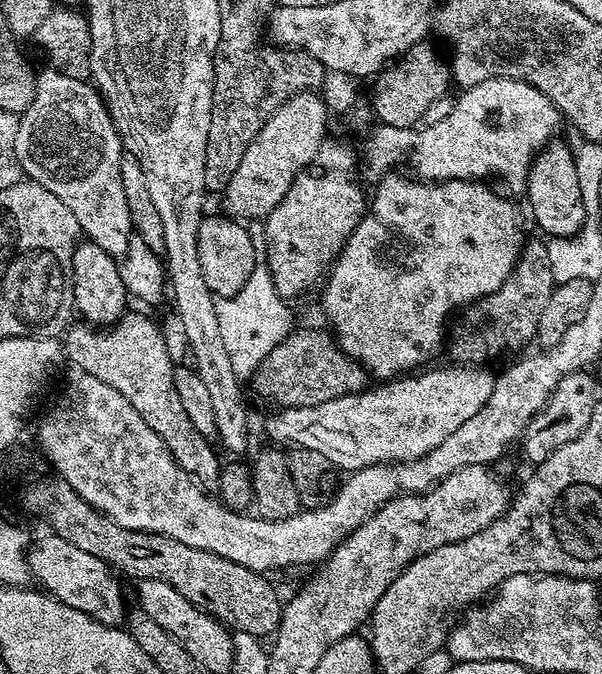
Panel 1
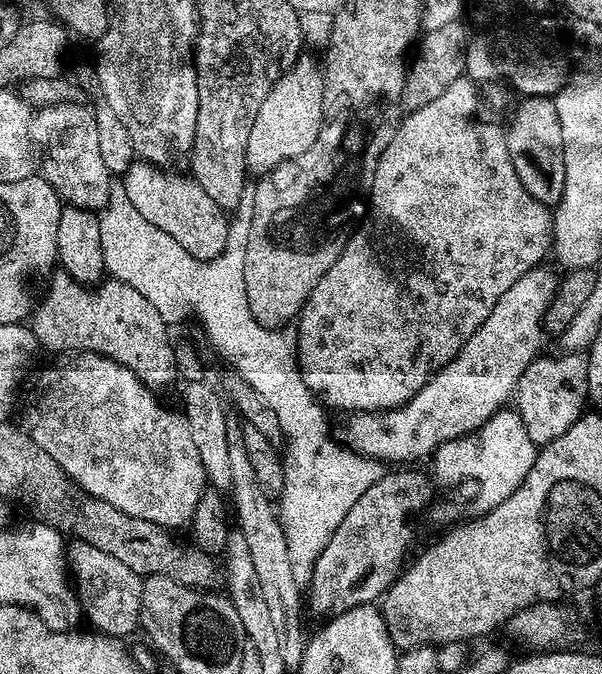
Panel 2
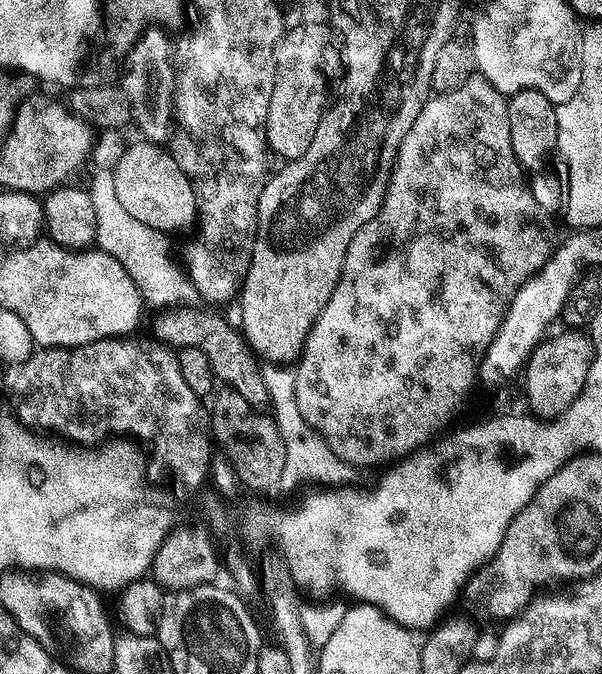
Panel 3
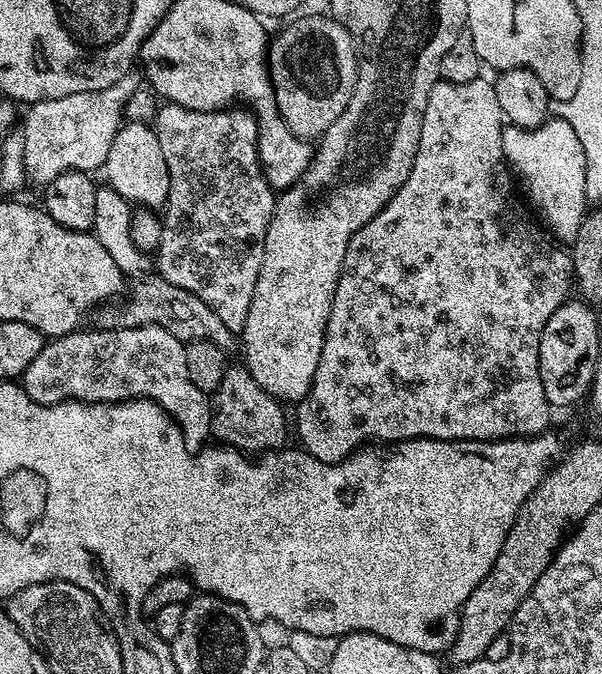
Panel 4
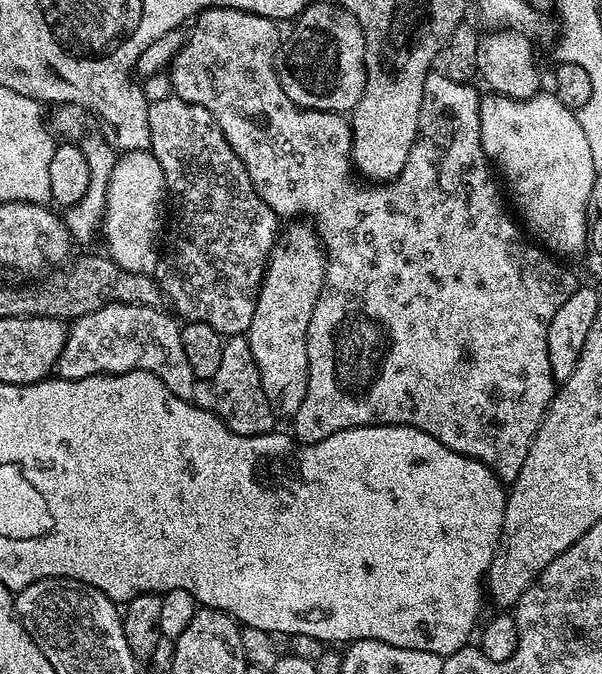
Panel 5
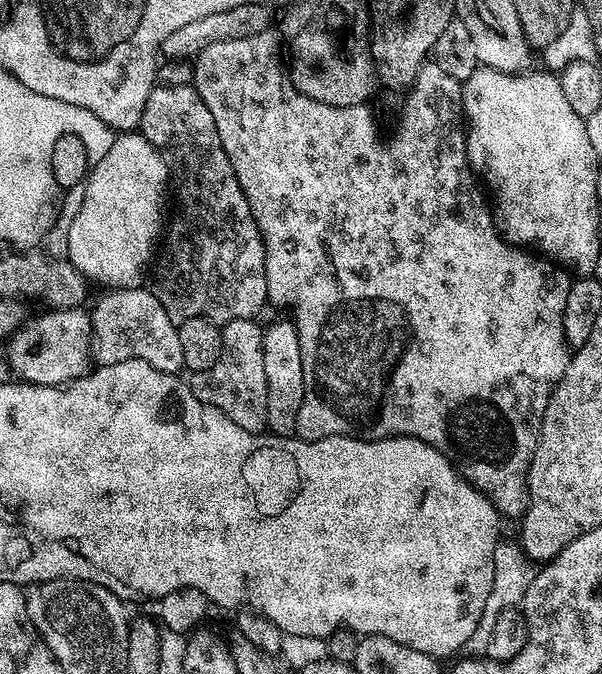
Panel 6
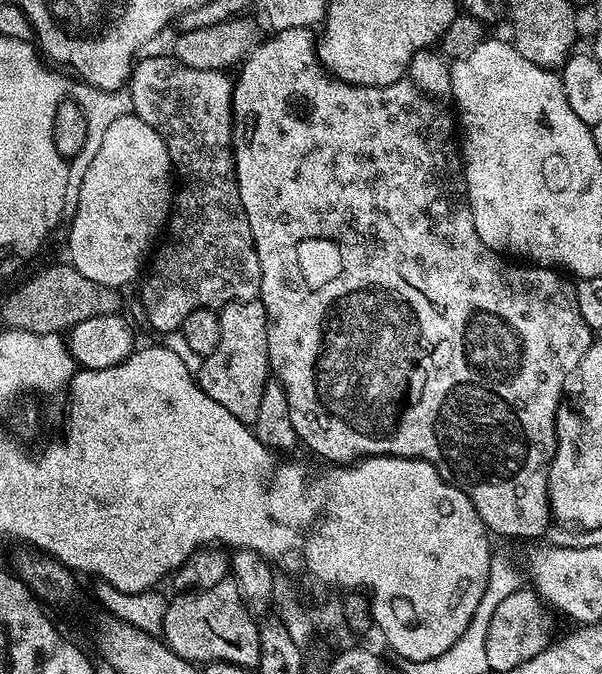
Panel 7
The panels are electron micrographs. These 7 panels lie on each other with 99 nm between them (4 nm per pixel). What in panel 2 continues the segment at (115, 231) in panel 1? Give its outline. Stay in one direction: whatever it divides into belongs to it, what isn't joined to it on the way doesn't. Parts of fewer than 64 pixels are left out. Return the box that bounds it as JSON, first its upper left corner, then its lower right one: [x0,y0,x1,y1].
[27,104,110,210]

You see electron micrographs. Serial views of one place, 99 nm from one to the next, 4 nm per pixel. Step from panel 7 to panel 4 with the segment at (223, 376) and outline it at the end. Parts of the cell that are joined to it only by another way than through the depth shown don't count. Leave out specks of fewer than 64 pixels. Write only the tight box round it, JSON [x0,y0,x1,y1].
[211,366,290,454]

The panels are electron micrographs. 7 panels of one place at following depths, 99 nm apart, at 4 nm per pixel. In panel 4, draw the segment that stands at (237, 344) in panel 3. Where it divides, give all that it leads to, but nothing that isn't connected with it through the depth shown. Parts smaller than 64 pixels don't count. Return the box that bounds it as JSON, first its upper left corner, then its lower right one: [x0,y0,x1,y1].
[126,274,237,350]

